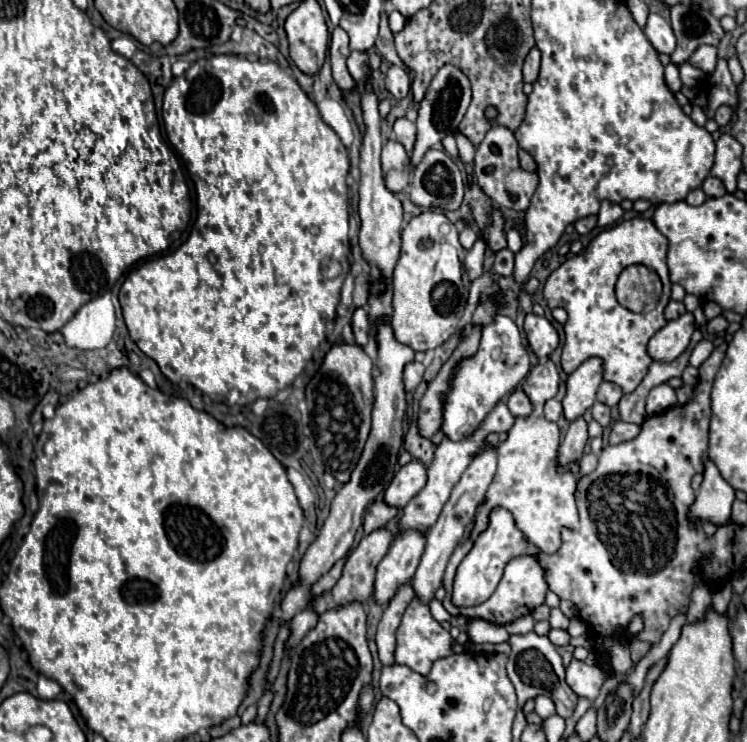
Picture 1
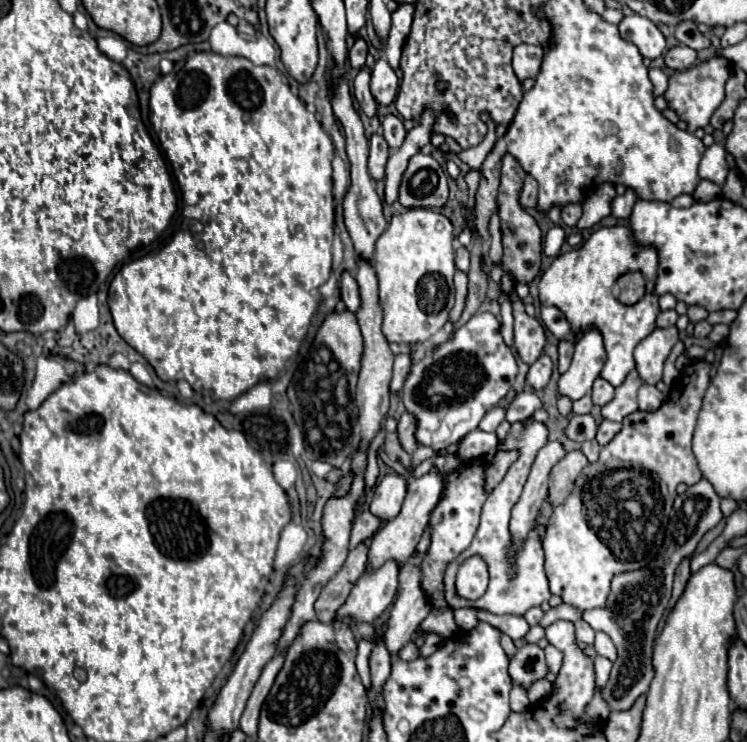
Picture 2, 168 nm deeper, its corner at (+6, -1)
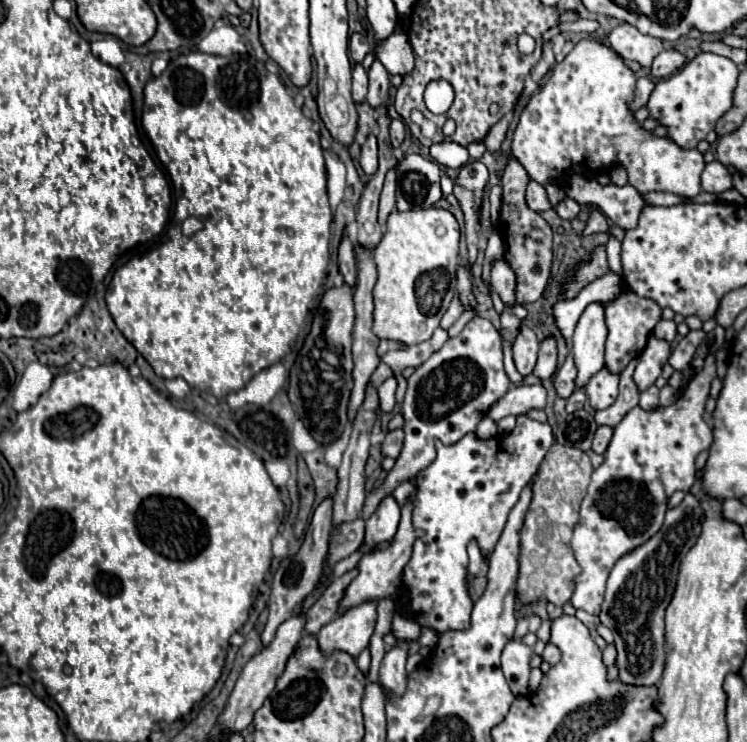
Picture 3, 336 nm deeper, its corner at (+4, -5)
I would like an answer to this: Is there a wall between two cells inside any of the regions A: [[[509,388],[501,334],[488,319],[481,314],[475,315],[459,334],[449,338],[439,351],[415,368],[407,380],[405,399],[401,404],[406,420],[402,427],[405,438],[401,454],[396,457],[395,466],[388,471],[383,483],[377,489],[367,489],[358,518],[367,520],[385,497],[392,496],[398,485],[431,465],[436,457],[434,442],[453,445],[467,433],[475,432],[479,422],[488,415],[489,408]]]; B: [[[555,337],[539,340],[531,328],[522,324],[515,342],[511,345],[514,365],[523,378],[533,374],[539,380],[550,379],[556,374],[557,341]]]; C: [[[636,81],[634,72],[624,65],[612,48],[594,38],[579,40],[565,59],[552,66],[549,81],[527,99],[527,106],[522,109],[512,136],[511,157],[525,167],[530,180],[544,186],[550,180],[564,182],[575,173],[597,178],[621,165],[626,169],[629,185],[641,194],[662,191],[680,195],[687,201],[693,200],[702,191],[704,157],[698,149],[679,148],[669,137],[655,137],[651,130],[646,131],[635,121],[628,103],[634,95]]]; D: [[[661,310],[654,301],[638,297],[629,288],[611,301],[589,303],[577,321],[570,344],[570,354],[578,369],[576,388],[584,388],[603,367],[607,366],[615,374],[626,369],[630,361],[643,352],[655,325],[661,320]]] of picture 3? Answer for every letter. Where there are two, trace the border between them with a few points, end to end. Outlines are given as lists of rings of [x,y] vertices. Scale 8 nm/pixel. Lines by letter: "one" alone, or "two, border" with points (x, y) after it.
A: one
B: two, border (540, 340), (536, 357), (532, 373)
C: one
D: two, border (604, 302), (604, 318), (607, 329), (603, 353), (605, 366)

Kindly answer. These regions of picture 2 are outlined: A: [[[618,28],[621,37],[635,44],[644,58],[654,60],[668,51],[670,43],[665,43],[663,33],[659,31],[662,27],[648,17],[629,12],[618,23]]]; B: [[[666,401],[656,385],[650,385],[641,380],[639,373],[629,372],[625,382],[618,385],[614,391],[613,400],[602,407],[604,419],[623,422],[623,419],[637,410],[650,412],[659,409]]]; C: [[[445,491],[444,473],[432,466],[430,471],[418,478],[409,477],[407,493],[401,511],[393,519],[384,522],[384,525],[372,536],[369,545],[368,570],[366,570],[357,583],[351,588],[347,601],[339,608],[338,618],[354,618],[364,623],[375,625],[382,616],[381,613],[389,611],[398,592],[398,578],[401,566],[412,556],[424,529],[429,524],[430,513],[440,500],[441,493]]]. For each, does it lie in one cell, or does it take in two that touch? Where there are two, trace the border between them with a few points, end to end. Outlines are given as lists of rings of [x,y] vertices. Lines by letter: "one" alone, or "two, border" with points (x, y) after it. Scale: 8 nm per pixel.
A: one
B: two, border (644, 382), (637, 389), (637, 406), (639, 409)
C: two, border (400, 566), (393, 559), (389, 559), (376, 568), (368, 568)

